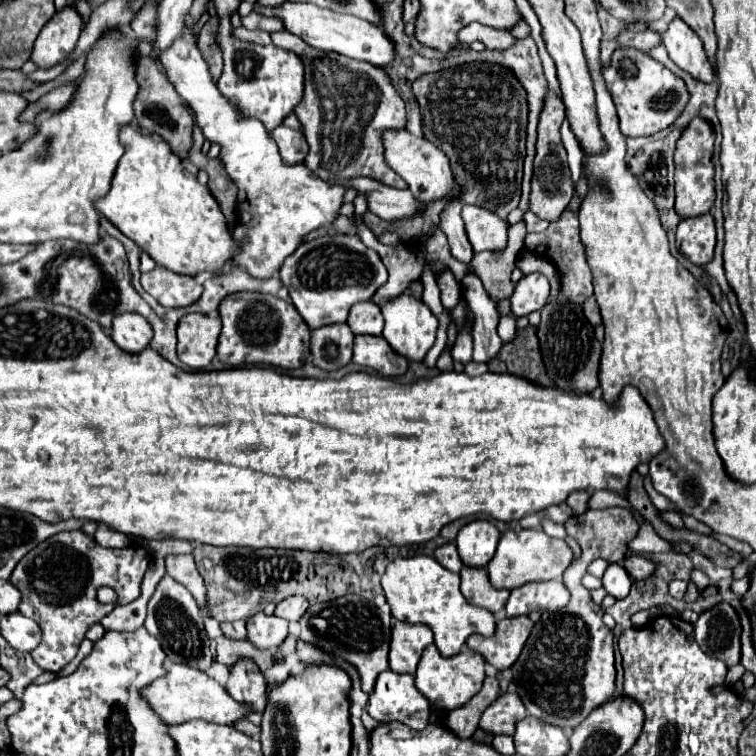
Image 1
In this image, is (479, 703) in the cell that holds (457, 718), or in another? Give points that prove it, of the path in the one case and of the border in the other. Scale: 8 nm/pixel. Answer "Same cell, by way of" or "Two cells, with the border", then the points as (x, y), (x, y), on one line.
Same cell, by way of (468, 712)

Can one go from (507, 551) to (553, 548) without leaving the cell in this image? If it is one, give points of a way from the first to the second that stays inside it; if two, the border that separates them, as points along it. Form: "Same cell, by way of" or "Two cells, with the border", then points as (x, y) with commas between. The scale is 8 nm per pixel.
Same cell, by way of (530, 547)

